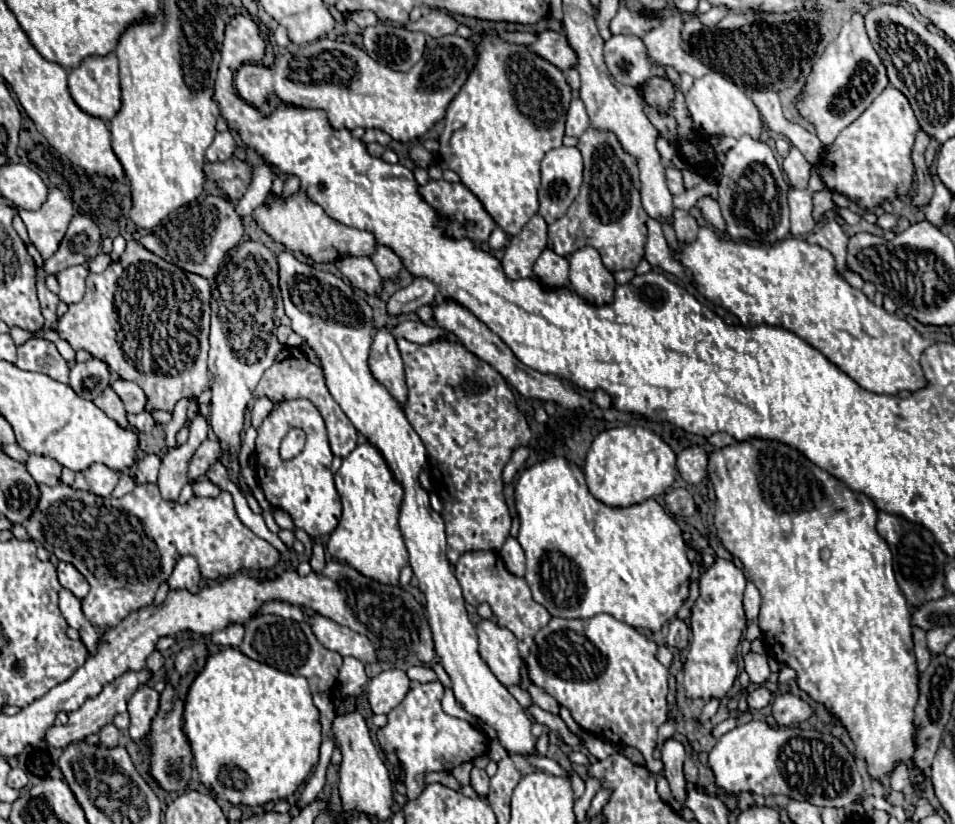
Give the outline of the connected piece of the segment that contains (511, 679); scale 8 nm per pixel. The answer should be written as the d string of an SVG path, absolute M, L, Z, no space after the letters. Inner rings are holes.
M480 620L476 624L478 654L492 670L492 674L504 684L520 684L522 658L516 648L516 638L510 630L500 628L492 620Z

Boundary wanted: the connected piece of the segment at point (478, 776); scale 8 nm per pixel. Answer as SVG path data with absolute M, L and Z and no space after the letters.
M472 768L470 784L472 784L472 788L478 792L478 796L486 796L486 794L488 794L488 782L490 782L490 778L488 778L486 770L482 770L482 768Z

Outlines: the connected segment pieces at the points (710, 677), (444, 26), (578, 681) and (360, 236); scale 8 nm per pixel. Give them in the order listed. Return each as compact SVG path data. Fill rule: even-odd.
M718 558L710 570L700 576L700 596L690 614L692 642L684 662L684 690L688 698L724 698L734 680L738 678L738 642L742 628L746 628L746 616L742 608L746 578L740 568L730 560Z
M430 10L418 22L406 24L406 28L408 30L422 30L430 38L442 38L448 34L456 34L458 22L454 18L450 18L444 10Z
M600 614L588 620L552 618L544 628L538 630L534 642L536 646L531 648L526 660L528 678L538 688L548 692L560 706L566 706L572 718L584 730L616 746L626 744L638 748L650 772L659 774L663 771L662 761L654 760L652 754L658 744L658 728L666 722L666 694L670 672L658 662L658 644L646 634L610 618L608 614Z
M296 192L288 202L274 200L272 204L264 204L254 210L254 220L276 240L282 242L290 250L300 250L316 262L332 262L340 254L352 256L370 256L376 248L374 236L364 230L342 226L324 214L324 210L310 202L302 192Z

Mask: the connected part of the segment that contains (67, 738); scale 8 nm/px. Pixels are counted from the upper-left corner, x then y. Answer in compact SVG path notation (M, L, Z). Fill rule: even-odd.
M140 670L140 672L134 672L134 674L124 674L122 678L118 678L118 682L112 682L110 686L106 686L106 690L102 690L102 694L98 694L96 698L90 698L86 700L86 704L76 710L74 714L68 714L68 724L66 726L52 726L48 732L46 732L46 742L50 746L58 746L58 748L64 748L68 744L74 744L74 742L80 742L84 736L92 734L92 732L98 732L102 726L110 724L112 718L120 712L126 710L126 702L130 698L130 694L134 694L134 690L138 688L138 682L146 682L150 678L150 672L148 670Z

